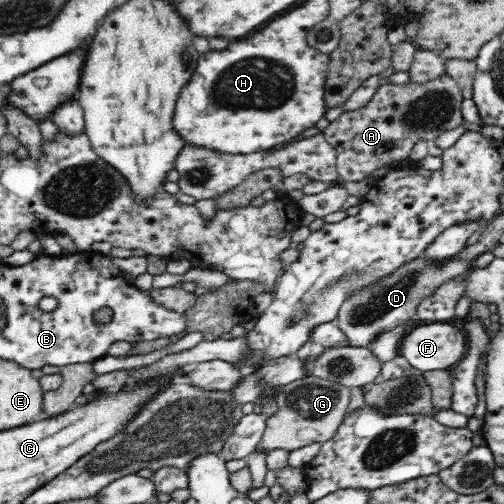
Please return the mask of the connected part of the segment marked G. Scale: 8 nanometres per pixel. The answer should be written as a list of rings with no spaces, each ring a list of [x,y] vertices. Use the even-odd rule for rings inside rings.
[[[311,374],[303,381],[294,381],[280,387],[272,398],[277,410],[266,419],[266,428],[258,450],[282,448],[292,452],[315,442],[322,444],[336,434],[336,429],[340,428],[345,419],[344,414],[349,413],[347,406],[351,401],[351,389]]]

